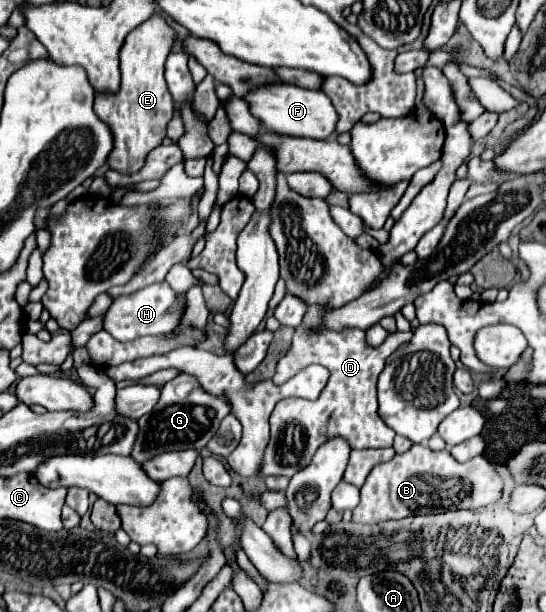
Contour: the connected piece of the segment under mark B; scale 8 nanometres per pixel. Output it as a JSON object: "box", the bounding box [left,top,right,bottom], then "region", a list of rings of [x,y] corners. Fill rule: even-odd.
{"box":[352,445,502,525],"region":[[[412,445],[406,453],[394,455],[388,463],[380,463],[370,471],[364,487],[360,489],[360,503],[352,511],[352,521],[374,525],[448,509],[478,509],[498,501],[500,495],[502,479],[496,475],[494,465],[482,455],[472,461],[458,463],[446,449],[432,451],[426,445]]]}

